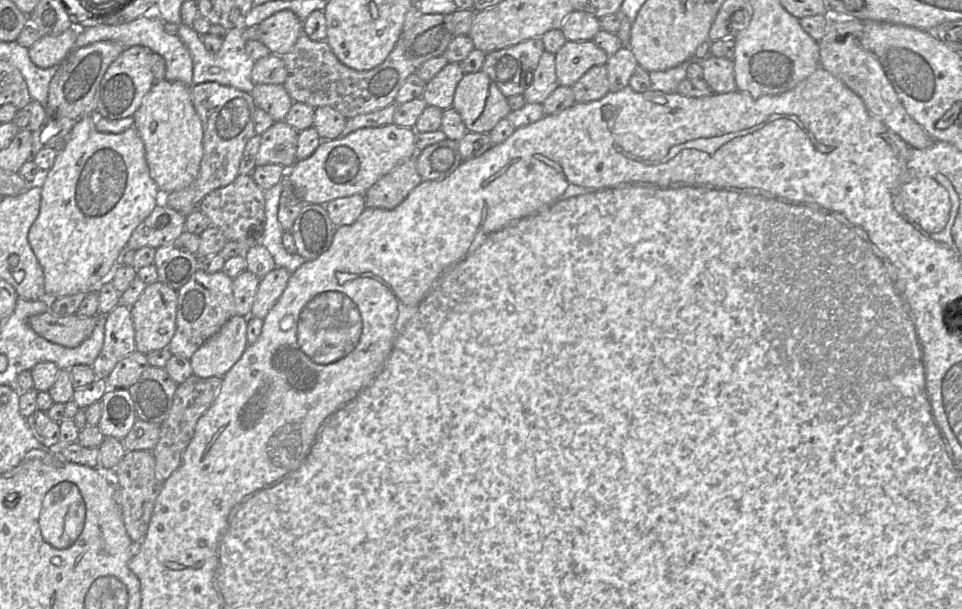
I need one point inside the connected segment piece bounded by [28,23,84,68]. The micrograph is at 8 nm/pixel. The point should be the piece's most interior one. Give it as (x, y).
(48, 51)

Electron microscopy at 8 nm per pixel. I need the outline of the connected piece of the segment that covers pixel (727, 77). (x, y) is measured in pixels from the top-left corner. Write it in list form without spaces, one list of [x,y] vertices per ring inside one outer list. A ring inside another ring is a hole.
[[[711,55],[704,59],[701,65],[703,67],[703,80],[709,85],[713,93],[729,93],[737,89],[732,59]]]

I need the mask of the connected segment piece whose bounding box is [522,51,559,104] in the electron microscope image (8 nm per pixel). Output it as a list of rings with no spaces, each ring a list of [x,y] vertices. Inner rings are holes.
[[[544,51],[533,72],[531,83],[522,94],[526,103],[542,104],[558,86],[555,54]]]

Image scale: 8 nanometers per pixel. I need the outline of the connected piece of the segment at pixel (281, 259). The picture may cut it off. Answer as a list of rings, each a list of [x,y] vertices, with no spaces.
[[[286,176],[279,183],[264,192],[265,224],[261,244],[272,255],[276,267],[284,267],[292,274],[307,260],[298,253],[288,253],[282,243],[284,230],[278,220],[278,211],[280,196],[285,183],[287,183]]]

